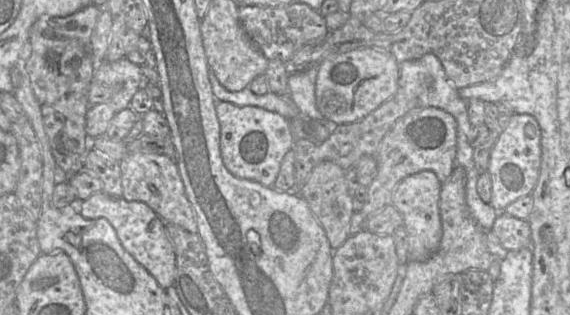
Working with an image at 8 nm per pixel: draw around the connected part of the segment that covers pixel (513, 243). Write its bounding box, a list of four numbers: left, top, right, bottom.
[491,212,533,250]

